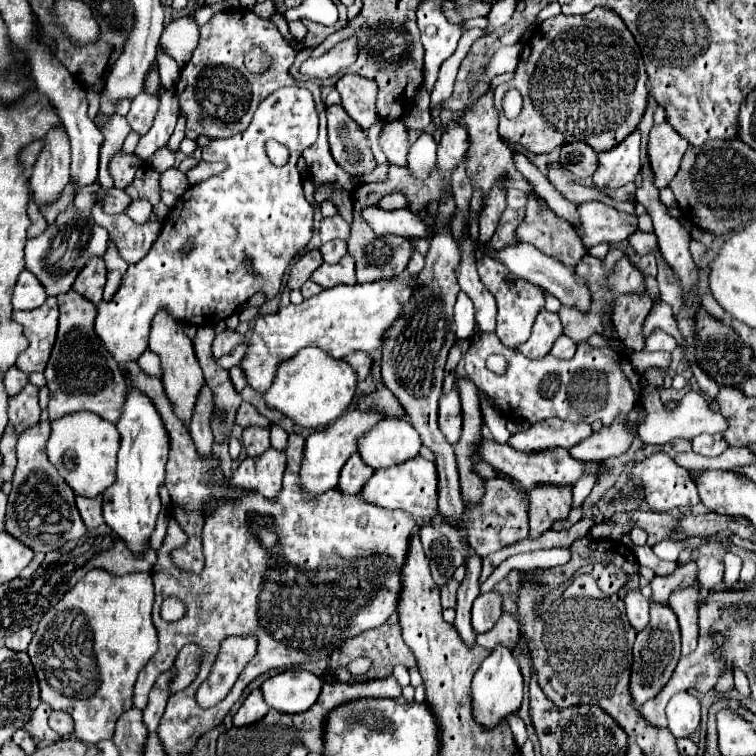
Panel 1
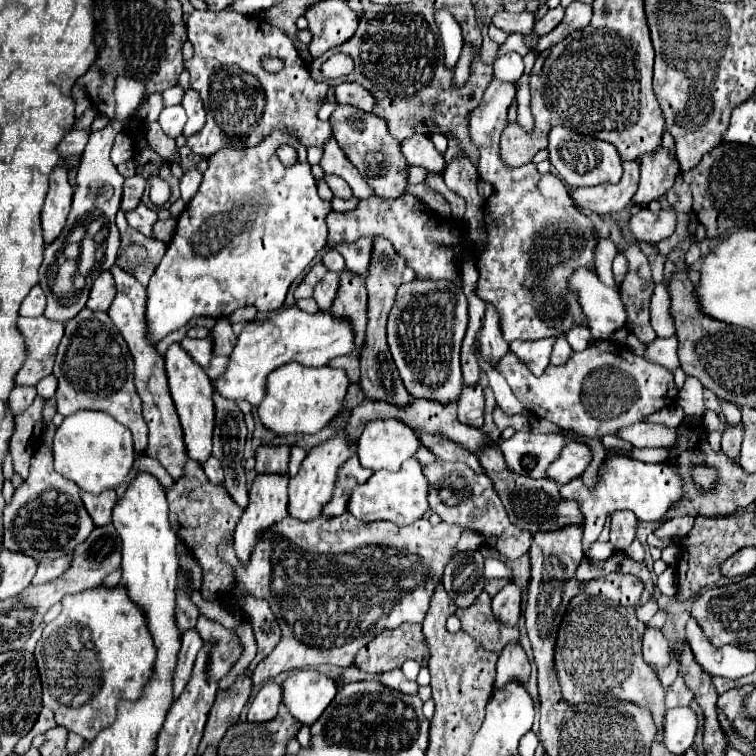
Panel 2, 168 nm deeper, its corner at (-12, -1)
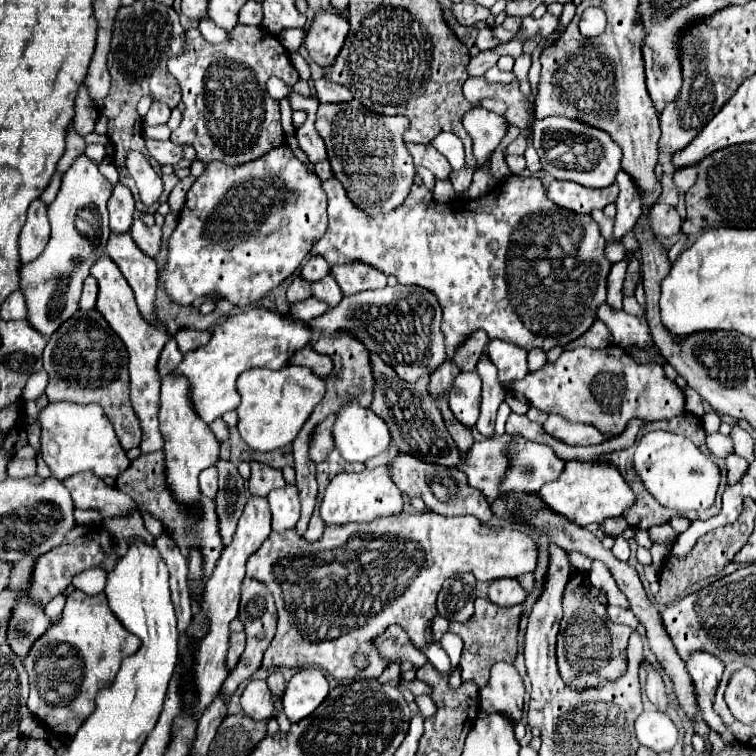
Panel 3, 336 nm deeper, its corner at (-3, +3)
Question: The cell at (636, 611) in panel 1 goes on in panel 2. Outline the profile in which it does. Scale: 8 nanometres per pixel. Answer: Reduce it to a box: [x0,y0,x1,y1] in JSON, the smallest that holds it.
[642,629,670,673]

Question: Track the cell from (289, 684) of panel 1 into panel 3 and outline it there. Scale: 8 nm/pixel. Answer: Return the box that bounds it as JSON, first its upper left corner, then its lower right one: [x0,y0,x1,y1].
[283,669,331,723]

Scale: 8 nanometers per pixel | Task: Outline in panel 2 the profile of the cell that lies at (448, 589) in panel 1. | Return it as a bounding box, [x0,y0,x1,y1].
[456,591,520,655]

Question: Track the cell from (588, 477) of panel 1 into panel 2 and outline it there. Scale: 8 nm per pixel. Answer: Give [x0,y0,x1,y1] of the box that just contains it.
[496,341,678,437]

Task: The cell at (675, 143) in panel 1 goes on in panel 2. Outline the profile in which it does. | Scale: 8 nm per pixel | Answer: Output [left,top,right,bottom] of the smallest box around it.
[632,147,680,207]

